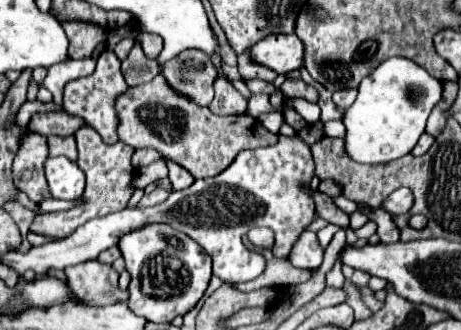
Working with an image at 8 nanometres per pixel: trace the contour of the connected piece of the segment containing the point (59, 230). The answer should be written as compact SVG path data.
M89 124L81 126L75 134L77 140L77 150L79 150L79 158L77 164L79 168L85 172L87 184L85 184L85 192L81 196L81 204L77 204L71 210L65 212L51 212L51 214L41 214L35 216L33 224L31 224L31 232L41 234L41 236L49 236L53 240L65 238L69 236L75 228L79 228L81 224L85 224L91 218L99 218L103 214L113 214L113 212L121 212L127 208L131 196L133 196L133 174L135 168L131 164L131 156L135 152L133 146L127 146L125 142L117 142L117 144L103 144L101 136L97 134L97 130L89 128Z

